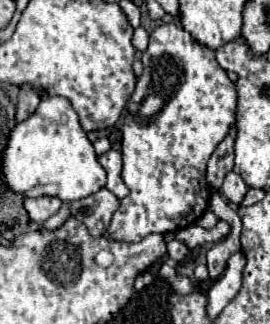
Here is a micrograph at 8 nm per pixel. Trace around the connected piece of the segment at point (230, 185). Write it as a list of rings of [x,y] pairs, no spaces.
[[[227,173],[225,181],[223,181],[223,187],[221,187],[221,193],[227,197],[229,203],[233,205],[241,205],[243,203],[243,195],[247,195],[249,187],[247,183],[237,175],[237,173]]]

